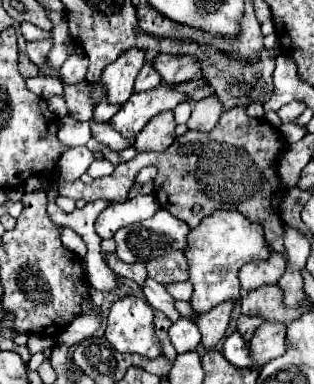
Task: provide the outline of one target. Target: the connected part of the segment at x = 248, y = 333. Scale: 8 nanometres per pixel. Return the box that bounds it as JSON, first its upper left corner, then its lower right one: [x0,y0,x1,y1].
[236,315,264,341]

